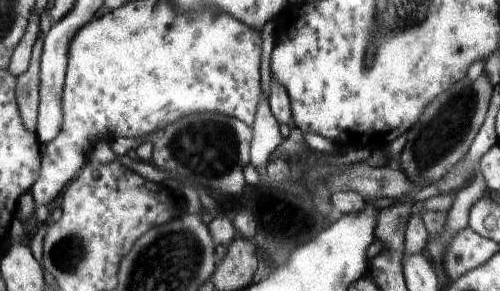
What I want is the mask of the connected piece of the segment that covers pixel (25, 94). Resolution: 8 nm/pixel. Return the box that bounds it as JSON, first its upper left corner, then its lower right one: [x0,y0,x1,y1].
[17,38,45,132]

